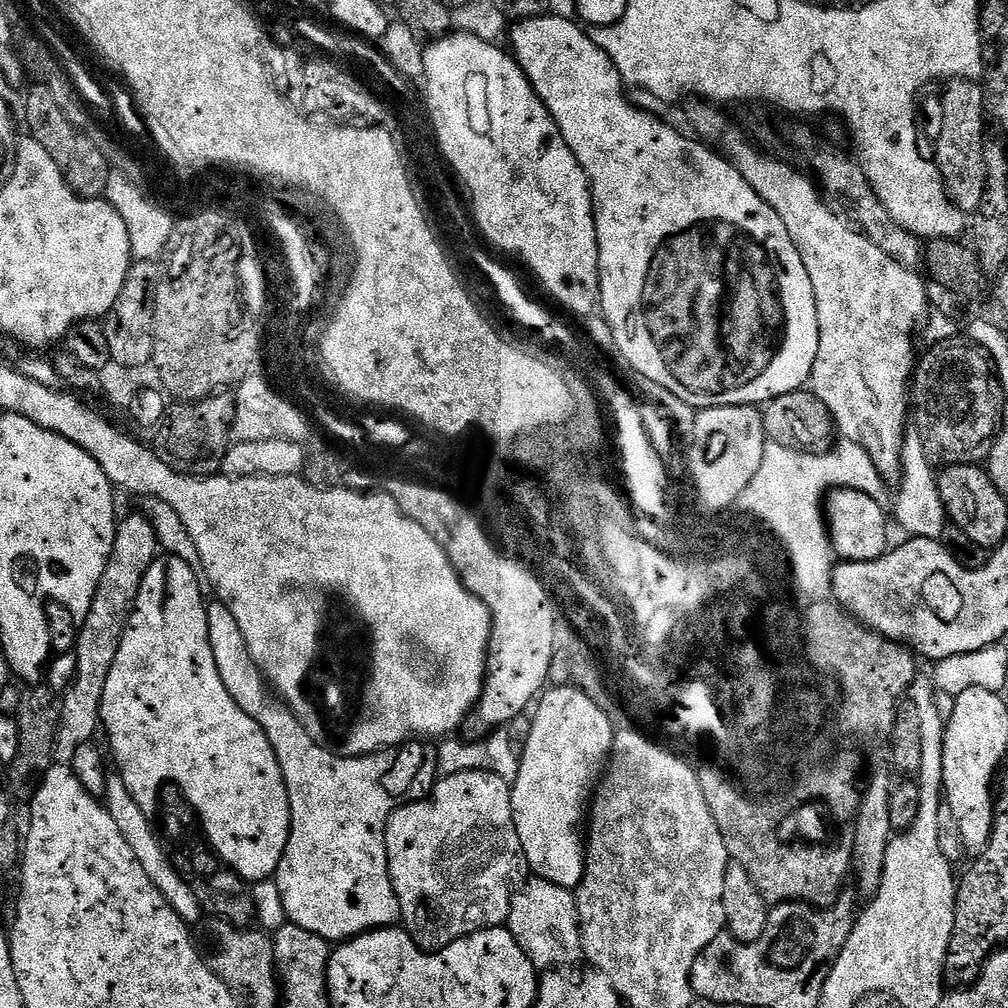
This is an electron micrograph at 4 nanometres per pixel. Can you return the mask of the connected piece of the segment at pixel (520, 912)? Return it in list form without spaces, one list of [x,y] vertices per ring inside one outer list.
[[[532,878],[529,884],[517,887],[508,911],[506,927],[537,969],[568,970],[564,968],[584,960],[575,895],[554,882]]]

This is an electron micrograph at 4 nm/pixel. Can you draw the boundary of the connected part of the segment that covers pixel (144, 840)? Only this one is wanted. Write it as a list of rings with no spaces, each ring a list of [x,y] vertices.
[[[119,774],[107,777],[102,803],[107,808],[110,818],[114,818],[122,838],[126,838],[130,850],[134,850],[134,858],[138,858],[138,866],[142,866],[142,870],[146,870],[146,878],[150,878],[150,882],[154,882],[154,886],[160,891],[162,898],[166,898],[166,902],[174,910],[174,914],[178,914],[178,918],[182,918],[189,926],[199,924],[202,919],[202,909],[196,897],[195,887],[184,881],[185,877],[176,869],[173,857],[166,851],[149,813],[142,811],[138,802],[134,802],[134,794],[130,794],[130,790],[126,790],[126,782],[122,782]]]

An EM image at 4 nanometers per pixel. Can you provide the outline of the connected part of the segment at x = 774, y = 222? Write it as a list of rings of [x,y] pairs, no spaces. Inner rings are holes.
[[[549,14],[513,23],[510,51],[542,98],[546,110],[550,110],[566,146],[570,146],[574,158],[578,158],[588,184],[592,187],[592,211],[596,214],[596,237],[600,251],[598,308],[612,331],[615,351],[621,352],[625,362],[638,375],[645,376],[649,385],[670,390],[670,394],[678,394],[682,402],[697,410],[743,404],[763,406],[782,394],[801,391],[809,383],[814,358],[818,354],[818,306],[814,302],[810,274],[806,274],[806,266],[802,266],[802,254],[798,254],[790,234],[786,234],[782,218],[778,218],[778,214],[774,214],[772,207],[754,191],[750,182],[742,178],[731,159],[725,158],[719,151],[711,152],[707,143],[691,135],[683,136],[666,121],[635,108],[624,93],[626,85],[614,62],[610,62],[610,58],[594,43],[591,35],[575,19],[572,20]]]

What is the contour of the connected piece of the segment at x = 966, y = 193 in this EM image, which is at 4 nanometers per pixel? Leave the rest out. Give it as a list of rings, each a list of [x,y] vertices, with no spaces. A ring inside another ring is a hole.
[[[955,78],[949,79],[943,88],[944,97],[940,100],[940,133],[936,136],[934,163],[954,206],[965,214],[971,214],[978,210],[982,203],[982,194],[988,188],[984,161],[984,90],[975,80]]]

